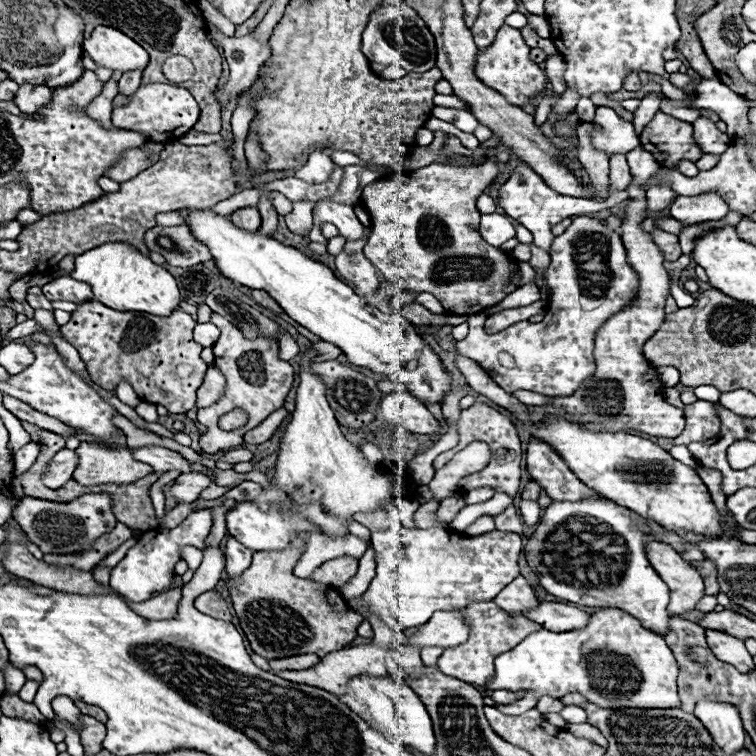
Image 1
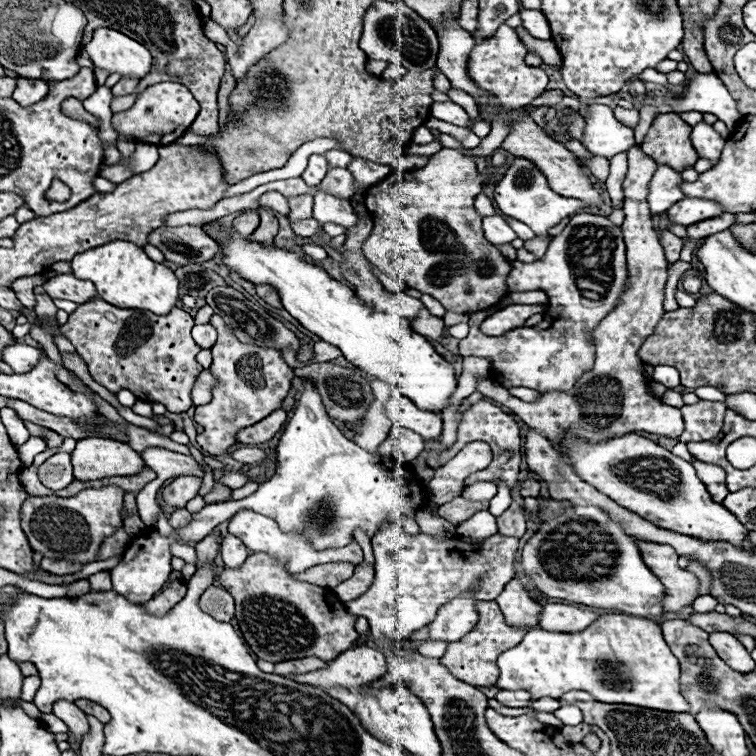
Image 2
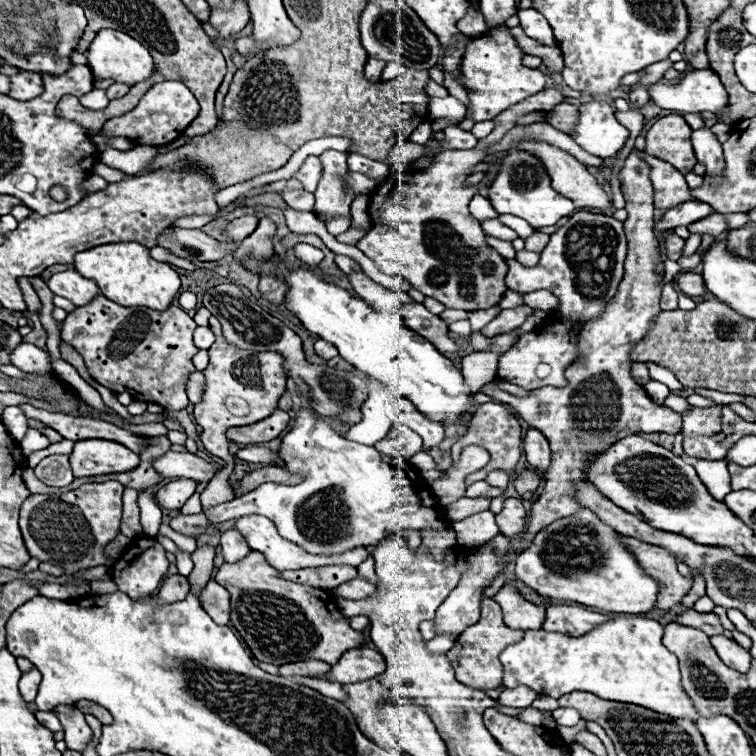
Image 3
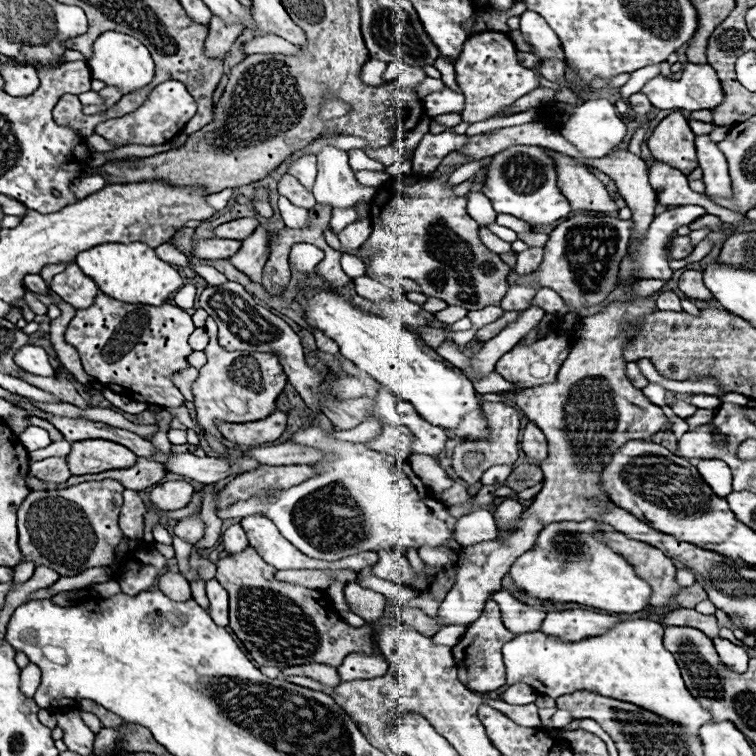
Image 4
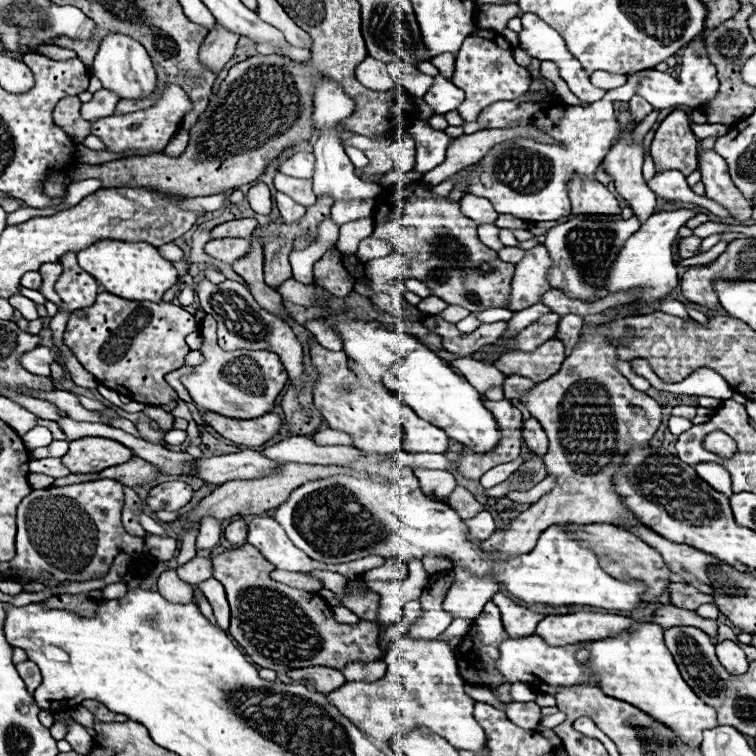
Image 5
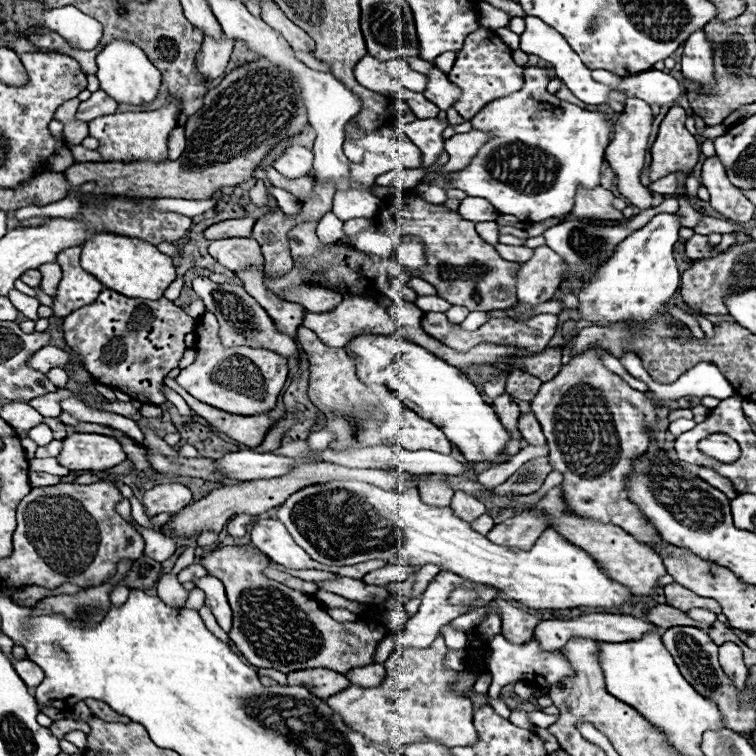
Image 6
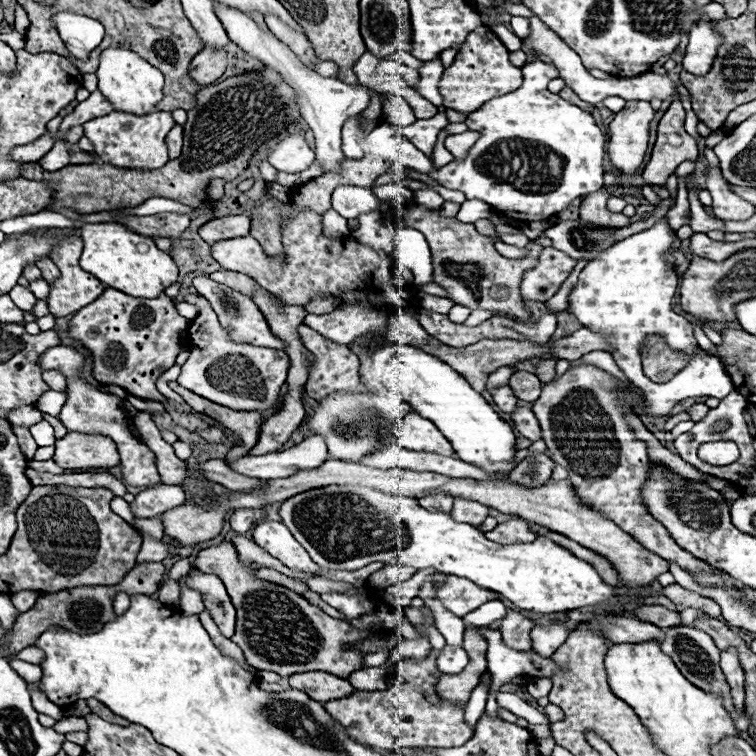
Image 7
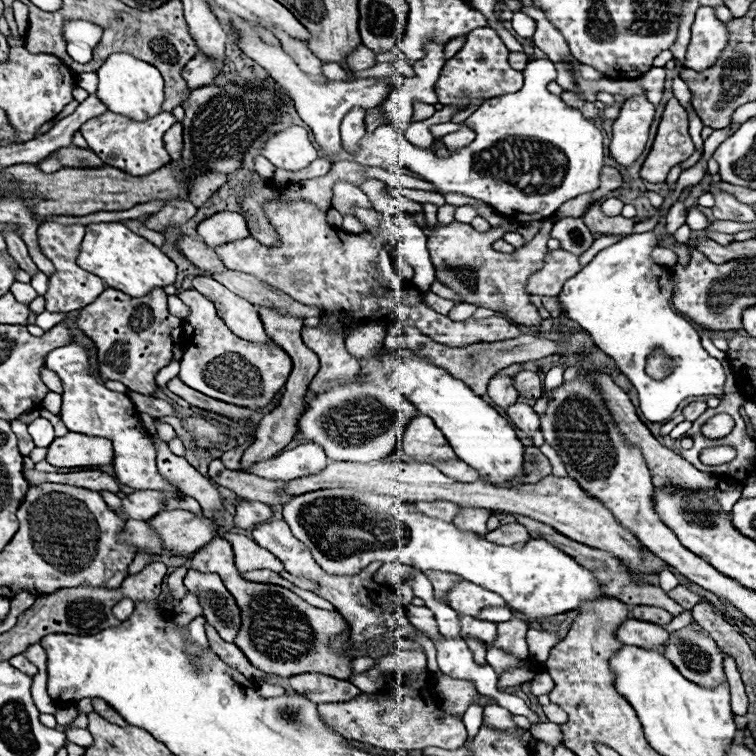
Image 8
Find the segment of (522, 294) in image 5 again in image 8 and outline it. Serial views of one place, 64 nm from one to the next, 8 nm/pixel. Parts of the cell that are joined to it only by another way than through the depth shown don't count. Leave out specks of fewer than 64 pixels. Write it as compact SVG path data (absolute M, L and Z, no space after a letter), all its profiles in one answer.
M552 250L546 256L546 264L542 270L538 270L536 274L530 276L528 280L528 294L534 296L558 296L558 292L562 290L562 284L578 274L580 262L578 256L566 250Z

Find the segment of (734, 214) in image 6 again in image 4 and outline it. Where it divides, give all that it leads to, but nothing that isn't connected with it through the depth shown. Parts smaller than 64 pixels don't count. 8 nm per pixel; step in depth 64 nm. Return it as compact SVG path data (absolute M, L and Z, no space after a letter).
M696 136L696 154L698 154L698 164L704 172L702 180L706 184L706 194L712 198L730 198L732 184L728 176L726 158L716 148L716 144L710 142L708 136Z

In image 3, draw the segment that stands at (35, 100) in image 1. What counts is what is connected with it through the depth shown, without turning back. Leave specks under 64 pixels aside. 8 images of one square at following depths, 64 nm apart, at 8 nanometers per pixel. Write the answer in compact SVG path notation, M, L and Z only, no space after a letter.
M18 70L16 74L10 76L10 96L18 98L18 100L28 100L38 96L38 92L42 92L42 78L36 72L28 72L28 70Z

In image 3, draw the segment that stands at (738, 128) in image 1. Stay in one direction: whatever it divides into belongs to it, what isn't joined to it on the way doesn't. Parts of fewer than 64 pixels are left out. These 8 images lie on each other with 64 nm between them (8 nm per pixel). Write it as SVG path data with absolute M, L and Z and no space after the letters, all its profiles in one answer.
M694 68L692 72L688 70L684 74L684 114L690 114L690 112L720 112L724 110L728 104L728 96L726 96L726 90L720 82L720 78L716 76L714 70L710 68L704 68L704 70L698 70Z

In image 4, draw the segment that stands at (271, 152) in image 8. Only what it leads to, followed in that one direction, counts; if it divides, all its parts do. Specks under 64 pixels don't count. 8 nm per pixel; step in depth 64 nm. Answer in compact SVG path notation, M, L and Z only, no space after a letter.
M306 154L306 156L300 156L298 160L290 162L288 168L286 168L288 174L296 176L308 190L312 190L314 186L314 180L316 180L316 174L318 174L318 164L316 164L316 156L314 154Z

